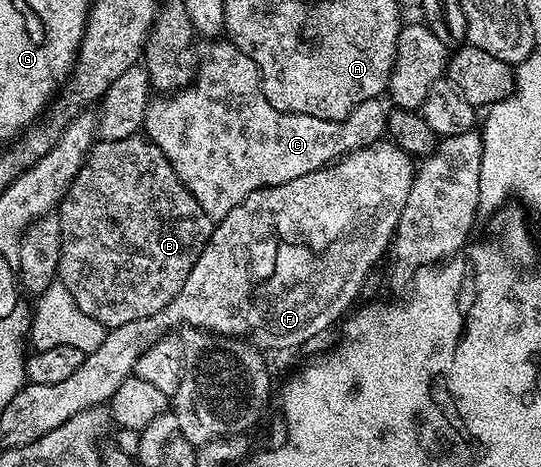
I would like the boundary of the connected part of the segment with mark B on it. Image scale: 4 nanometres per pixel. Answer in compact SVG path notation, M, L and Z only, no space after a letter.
M145 136L112 140L111 142L95 141L89 156L84 160L80 170L76 172L76 178L72 180L68 192L57 207L56 213L62 229L57 281L62 282L65 288L68 288L80 311L99 321L106 328L113 328L120 324L132 324L132 320L144 320L148 316L160 312L160 308L164 308L164 304L171 302L180 292L180 288L184 288L184 280L188 280L188 272L192 272L196 260L200 260L200 252L204 252L216 225L215 219L207 216L204 208L200 208L196 196L192 196L192 192L188 192L188 188L180 180L180 176L176 176L176 168L172 168L168 156L164 156L164 152L160 152L160 148L156 148L156 144Z

